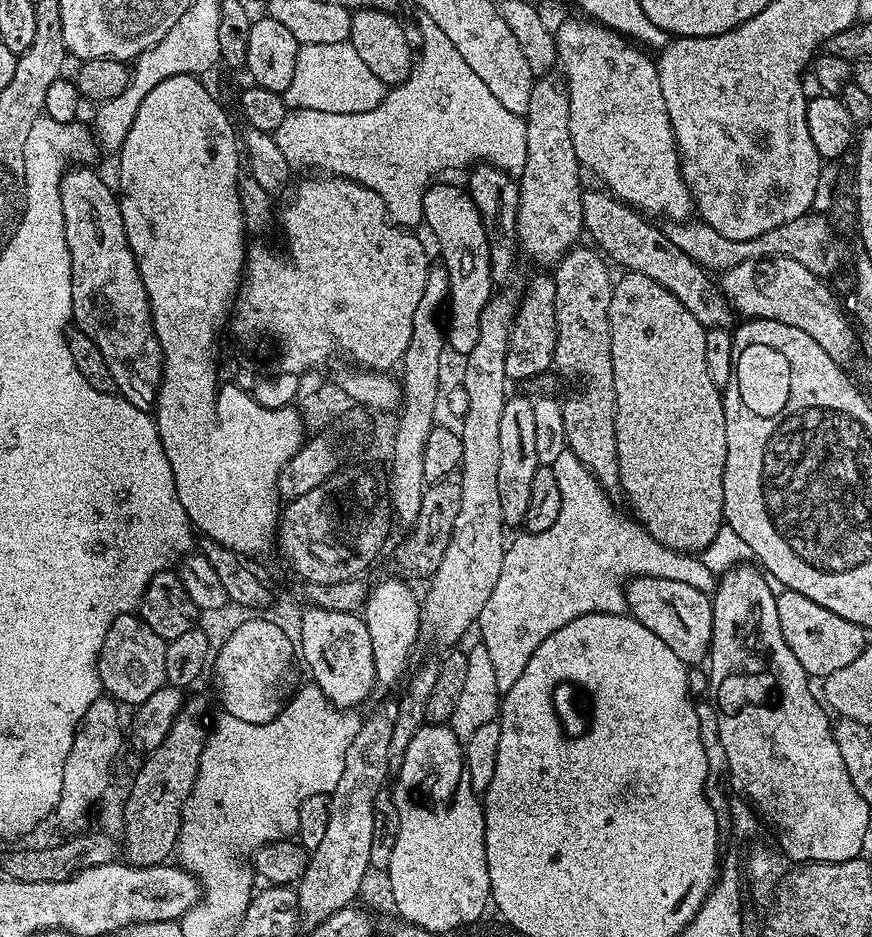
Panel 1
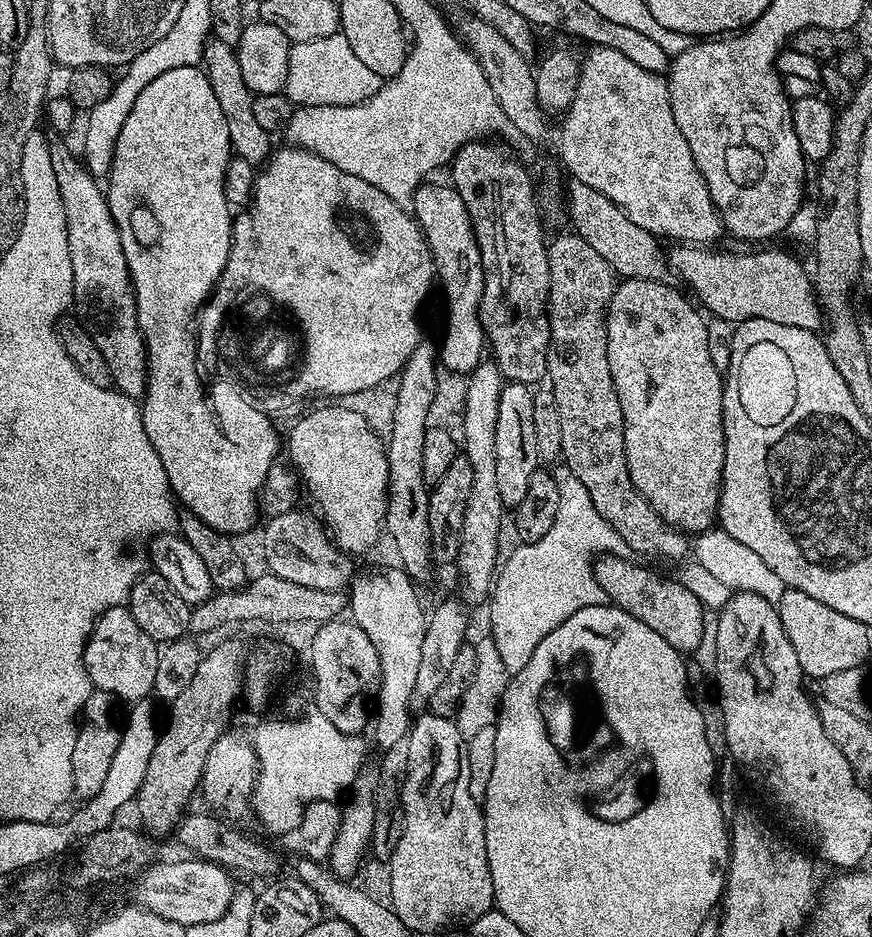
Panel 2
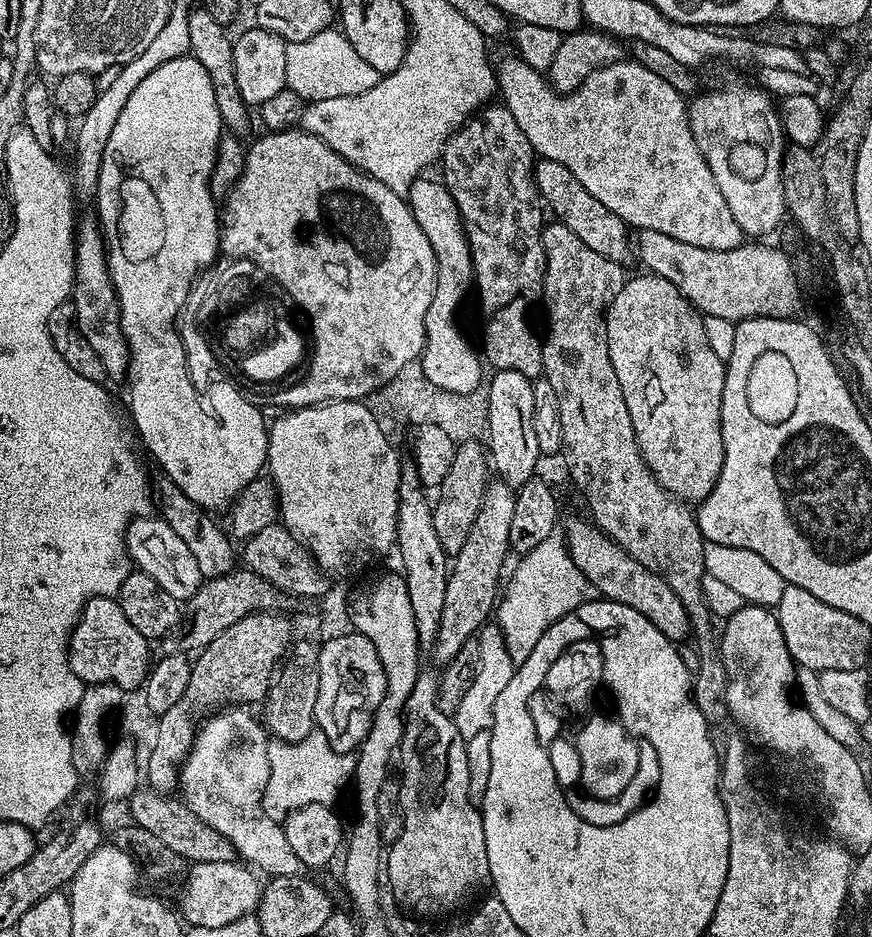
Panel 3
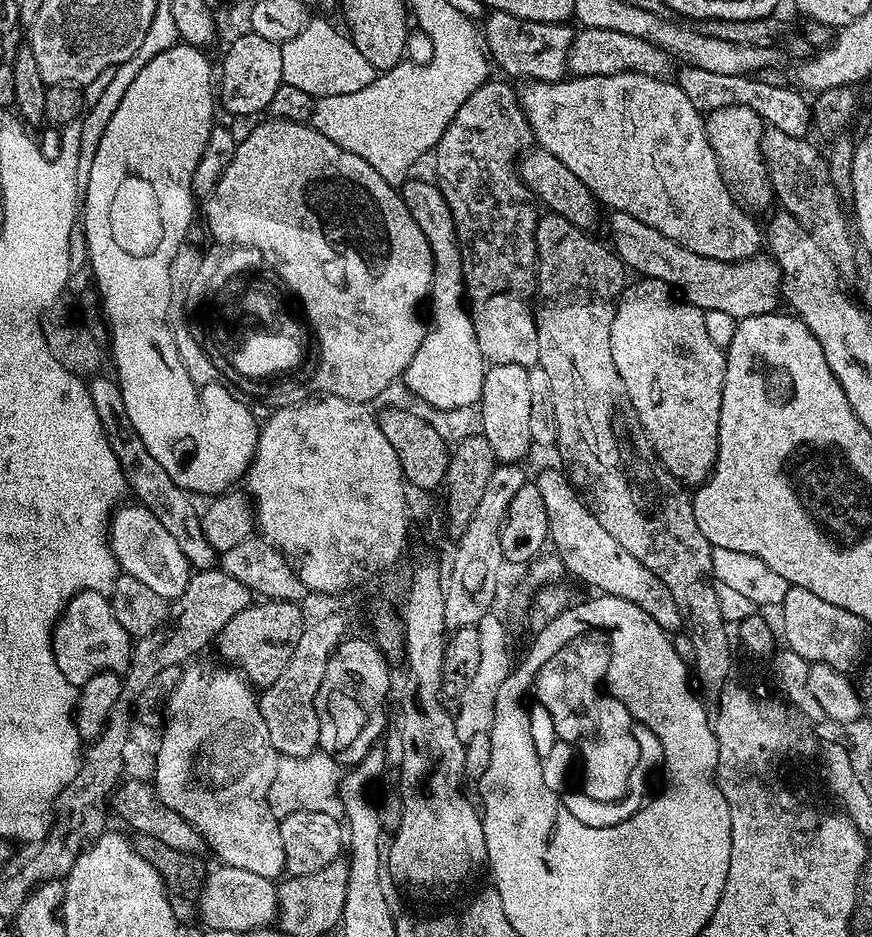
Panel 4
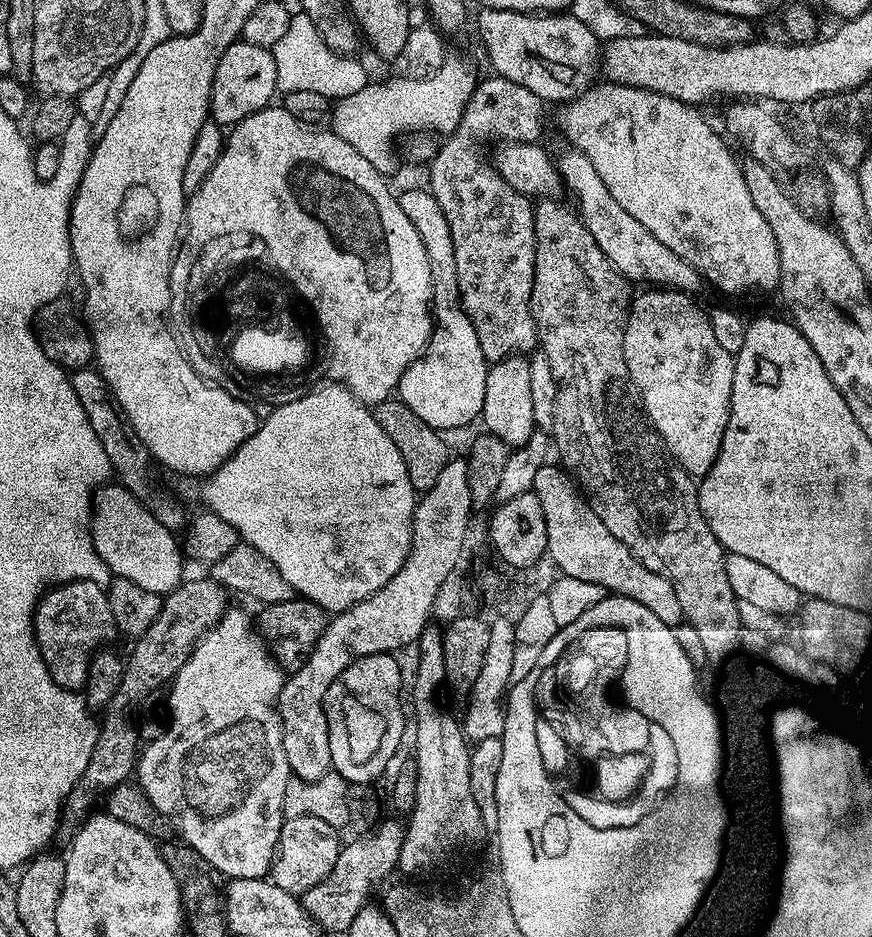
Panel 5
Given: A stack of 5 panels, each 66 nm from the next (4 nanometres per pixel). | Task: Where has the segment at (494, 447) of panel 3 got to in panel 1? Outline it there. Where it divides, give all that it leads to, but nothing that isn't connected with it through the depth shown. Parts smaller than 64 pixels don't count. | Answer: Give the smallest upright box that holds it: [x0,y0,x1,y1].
[498,395,541,525]

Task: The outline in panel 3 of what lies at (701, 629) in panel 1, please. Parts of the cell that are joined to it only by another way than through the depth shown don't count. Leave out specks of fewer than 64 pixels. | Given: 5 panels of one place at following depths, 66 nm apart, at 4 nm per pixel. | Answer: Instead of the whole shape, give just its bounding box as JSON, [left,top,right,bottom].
[566,519,690,642]

